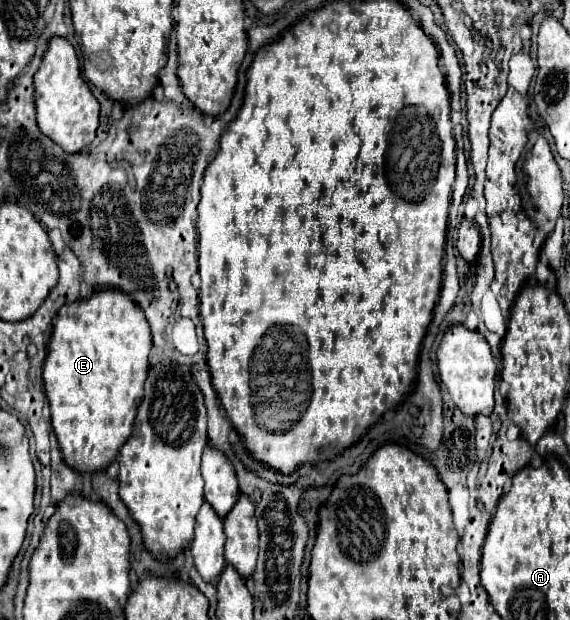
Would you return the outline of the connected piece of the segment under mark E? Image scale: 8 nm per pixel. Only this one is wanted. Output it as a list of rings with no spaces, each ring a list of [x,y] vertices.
[[[98,290],[88,300],[62,306],[54,320],[54,332],[44,362],[44,388],[52,412],[52,428],[58,438],[62,458],[78,472],[106,470],[118,456],[120,446],[128,440],[136,408],[144,396],[144,378],[148,376],[148,354],[152,350],[150,326],[142,310],[118,290]]]

